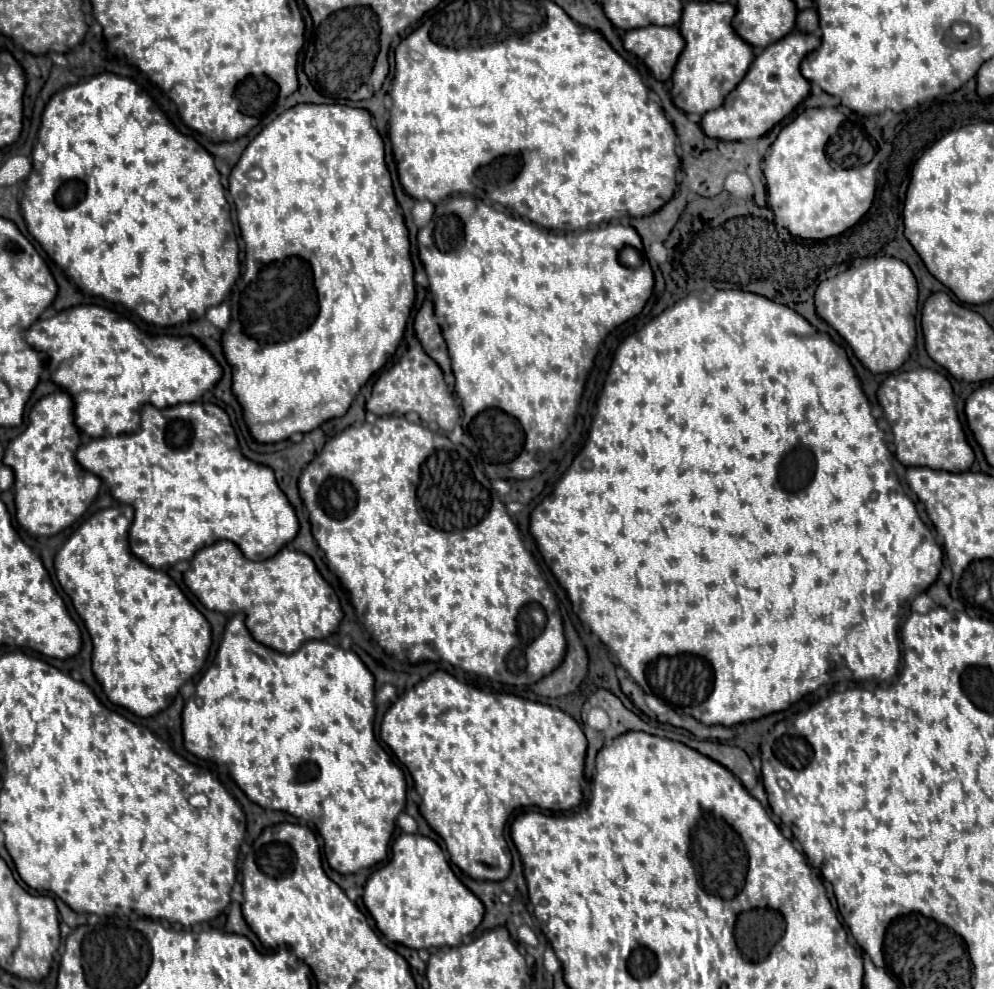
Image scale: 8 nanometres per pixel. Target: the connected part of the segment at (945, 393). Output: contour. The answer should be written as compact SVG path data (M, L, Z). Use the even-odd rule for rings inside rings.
M919 368L911 372L897 372L891 374L877 392L879 404L885 410L885 418L891 424L893 436L895 436L895 456L903 466L931 466L933 470L969 470L975 452L967 442L967 436L963 432L957 408L953 404L953 388L951 382L937 370L931 368Z

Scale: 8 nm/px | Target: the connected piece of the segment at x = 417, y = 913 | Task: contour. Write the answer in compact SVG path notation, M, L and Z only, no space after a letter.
M401 834L393 842L389 862L367 880L363 902L387 940L415 950L457 946L481 924L485 912L483 902L453 872L441 846L421 834Z

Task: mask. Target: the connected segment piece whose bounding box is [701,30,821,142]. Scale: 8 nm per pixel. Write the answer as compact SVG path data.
M799 30L767 46L755 58L741 84L727 96L725 104L703 116L701 120L703 132L711 138L719 138L727 142L765 136L775 124L779 124L789 112L795 110L797 104L801 104L809 96L811 82L801 74L799 64L805 54L817 50L819 46L821 46L821 38Z

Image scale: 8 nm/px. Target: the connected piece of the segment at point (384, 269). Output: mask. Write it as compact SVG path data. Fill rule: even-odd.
M297 104L283 114L279 114L273 122L269 122L245 148L241 160L235 164L229 176L229 192L237 206L237 222L241 228L241 236L245 242L245 272L241 280L235 284L231 292L233 302L233 320L231 328L223 336L223 350L233 366L233 394L245 410L245 422L257 442L279 442L297 432L311 432L321 426L329 418L343 416L361 386L383 368L383 364L395 354L399 342L403 340L403 332L407 326L407 318L411 314L415 302L415 282L413 282L413 262L411 262L411 244L409 230L405 226L403 212L395 200L393 180L389 168L385 164L385 142L377 128L373 126L373 116L369 110L351 108L345 104Z

